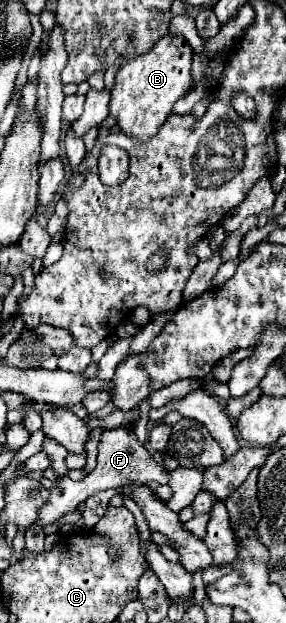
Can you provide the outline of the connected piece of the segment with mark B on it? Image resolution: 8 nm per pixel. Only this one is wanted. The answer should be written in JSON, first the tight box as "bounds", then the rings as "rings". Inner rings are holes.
{"bounds":[110,36,192,140],"rings":[[[162,36],[146,54],[126,62],[116,72],[116,84],[110,98],[110,114],[118,118],[124,134],[138,140],[152,138],[166,122],[178,98],[192,88],[192,48],[184,36]]]}

